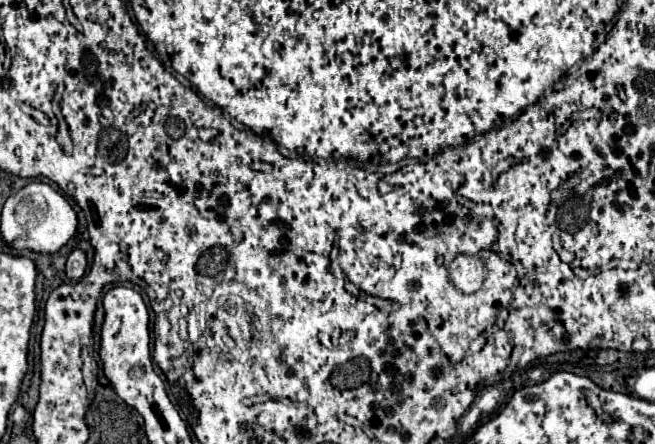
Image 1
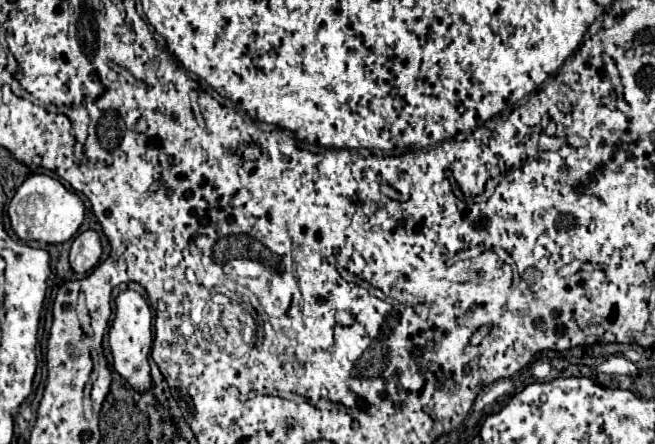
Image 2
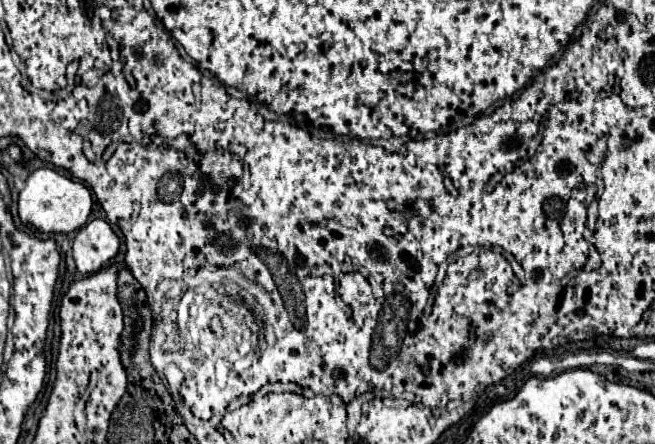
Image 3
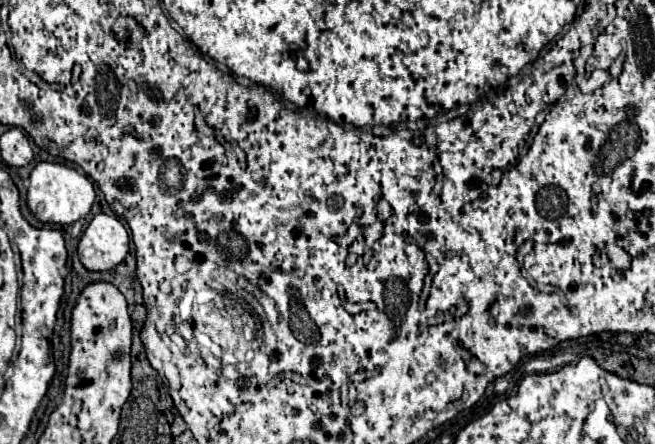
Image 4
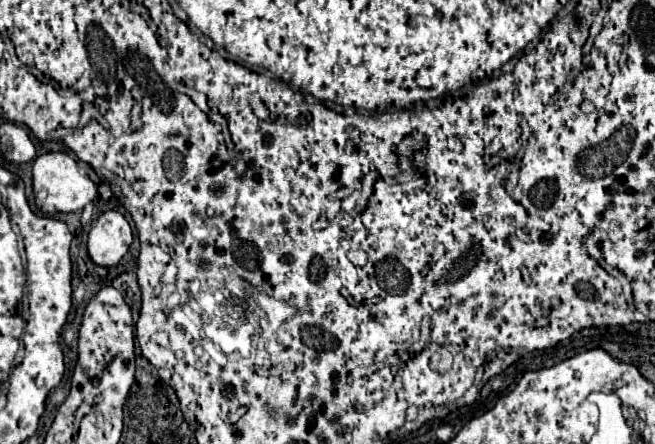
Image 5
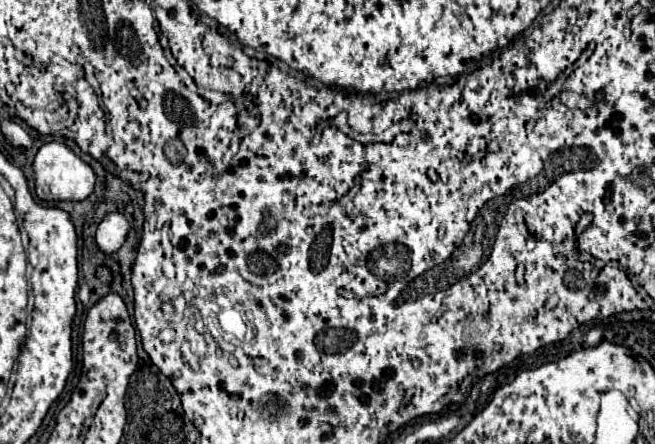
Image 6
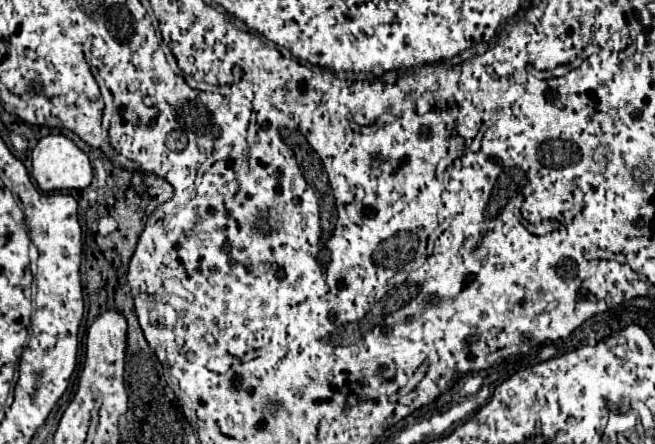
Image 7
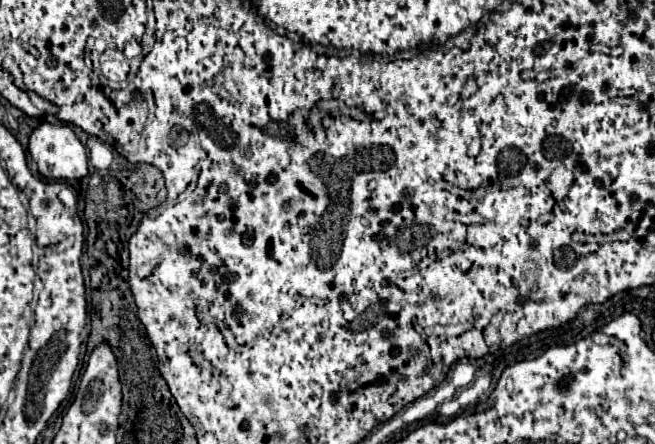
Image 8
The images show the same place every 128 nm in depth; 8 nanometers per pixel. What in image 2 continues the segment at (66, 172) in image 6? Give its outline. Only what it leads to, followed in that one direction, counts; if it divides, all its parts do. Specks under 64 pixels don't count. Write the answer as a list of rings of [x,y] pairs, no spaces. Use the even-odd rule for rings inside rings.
[[[32,174],[24,180],[24,184],[16,190],[14,198],[10,200],[8,214],[10,224],[20,240],[60,244],[72,238],[84,222],[84,202],[74,190],[68,190],[58,178],[48,174]]]

